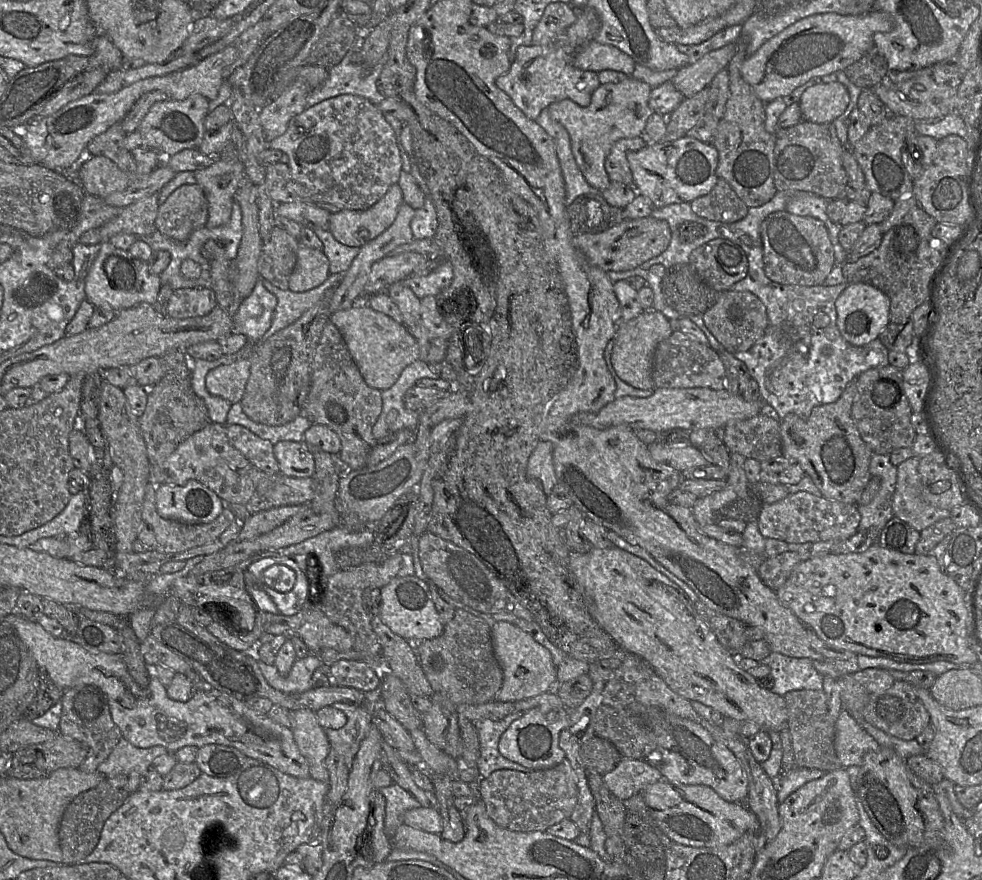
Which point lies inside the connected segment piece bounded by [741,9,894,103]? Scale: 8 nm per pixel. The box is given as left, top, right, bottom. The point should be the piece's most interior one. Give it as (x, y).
(821, 44)

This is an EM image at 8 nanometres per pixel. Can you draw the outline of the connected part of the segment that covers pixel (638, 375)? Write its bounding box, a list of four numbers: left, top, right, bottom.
[611,309,672,390]

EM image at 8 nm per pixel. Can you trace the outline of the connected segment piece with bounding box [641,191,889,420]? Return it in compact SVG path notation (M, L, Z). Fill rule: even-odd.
M777 191L777 193L774 195L774 197L768 201L767 203L765 203L762 206L759 207L751 207L748 210L747 215L742 219L739 220L737 222L734 223L722 223L719 221L711 221L702 217L699 217L697 214L695 214L691 208L691 204L686 202L686 203L675 203L675 204L670 204L668 206L664 206L661 208L654 208L652 210L652 213L650 216L652 216L655 219L658 220L664 220L669 224L669 227L671 229L671 241L670 244L668 246L668 248L661 253L659 256L650 259L649 261L646 261L645 263L643 263L641 265L642 269L647 268L647 271L652 267L649 265L652 264L661 264L663 265L665 268L669 268L673 265L676 264L682 264L682 263L689 263L689 258L690 258L690 254L692 253L692 251L694 251L696 248L704 245L705 243L713 240L713 239L717 239L717 238L723 238L723 239L729 239L731 240L733 243L739 245L745 252L747 259L748 259L748 273L747 276L738 281L737 283L735 283L730 290L734 290L734 291L750 291L751 293L755 294L765 305L766 307L766 311L767 311L767 316L768 316L768 326L765 330L764 335L747 351L740 351L740 352L736 352L734 353L734 356L741 360L742 362L745 363L745 365L748 368L749 371L749 375L752 379L756 380L759 386L759 392L760 392L760 398L763 402L768 403L769 405L771 405L774 410L777 412L779 418L782 420L788 413L793 413L796 414L797 416L799 416L802 419L807 419L810 414L811 411L814 407L822 405L822 404L828 404L828 403L832 403L835 402L844 392L846 386L848 385L848 383L850 381L852 381L853 379L857 378L861 373L863 373L864 371L871 369L871 368L876 368L876 367L883 367L883 366L887 366L889 364L889 360L888 360L888 353L889 350L883 345L883 343L879 340L879 338L871 341L870 343L863 345L863 346L854 346L850 343L848 343L843 336L841 335L838 326L837 326L837 310L836 310L836 300L839 297L839 295L847 288L847 286L849 285L848 282L843 282L841 284L835 285L835 286L825 286L825 285L815 285L815 286L802 286L802 285L781 285L779 283L776 283L772 280L770 280L764 271L764 262L763 262L763 247L762 247L762 238L761 238L761 224L762 222L772 213L775 212L779 212L779 211L785 211L787 204L789 202L789 200L791 200L791 198L796 195L796 193L809 193L809 192L805 192L805 191ZM684 222L698 222L701 223L705 228L706 228L706 233L690 242L690 243L683 243L680 240L680 236L679 236L679 226L684 223ZM743 235L748 235L751 240L752 240L752 246L748 246L747 244L745 244L742 240L741 237Z

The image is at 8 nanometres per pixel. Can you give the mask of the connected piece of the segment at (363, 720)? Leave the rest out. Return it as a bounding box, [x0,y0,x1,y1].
[324,686,381,771]

